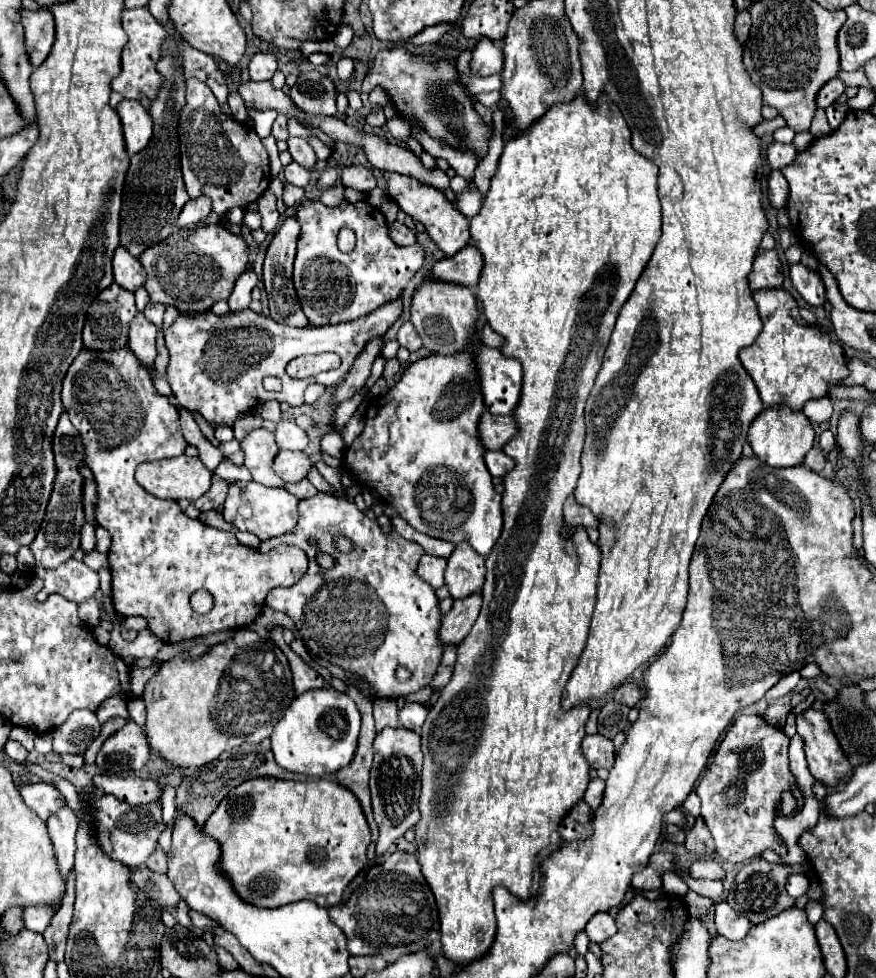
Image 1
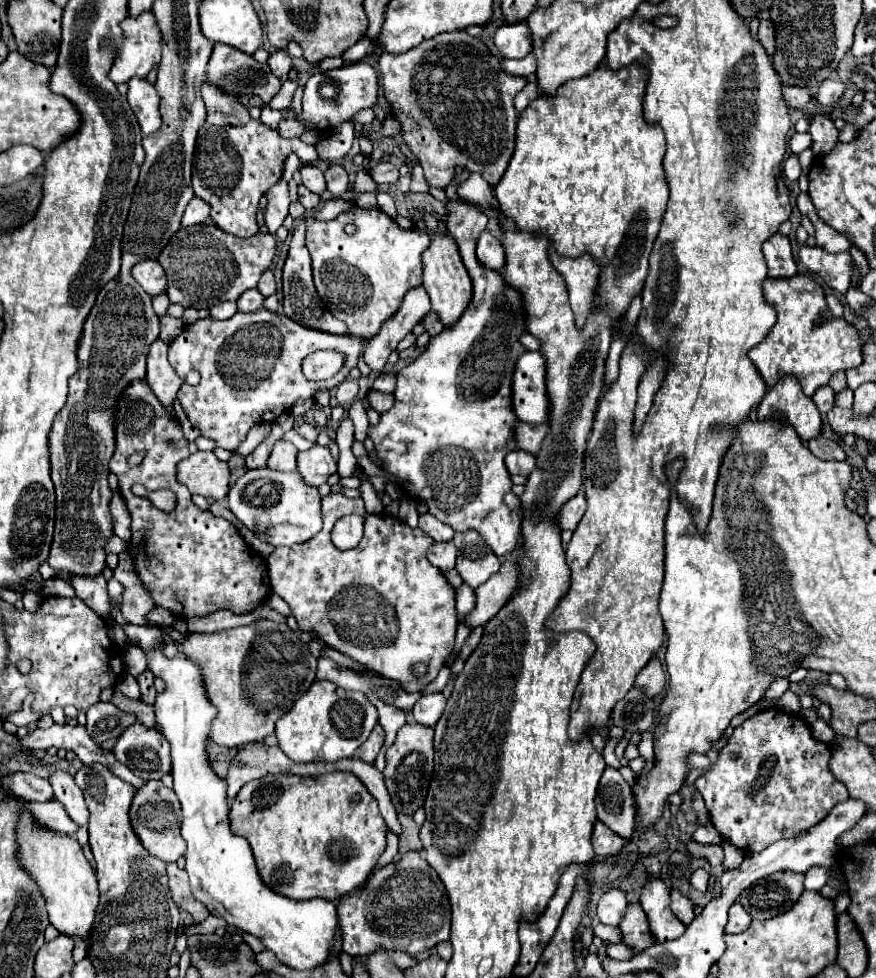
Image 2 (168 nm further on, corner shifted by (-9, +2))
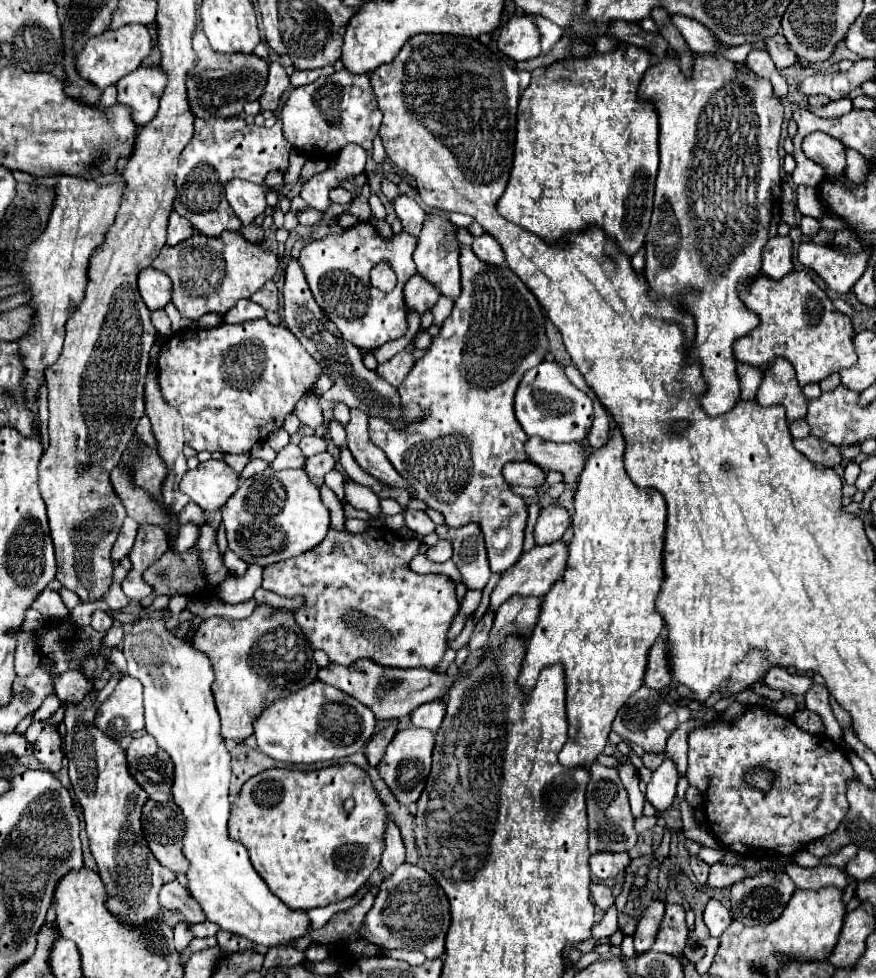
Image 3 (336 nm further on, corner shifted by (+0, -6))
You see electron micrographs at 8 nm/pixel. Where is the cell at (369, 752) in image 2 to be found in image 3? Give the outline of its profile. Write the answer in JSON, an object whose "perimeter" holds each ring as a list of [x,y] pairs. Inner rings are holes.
{"perimeter":[[[386,727],[382,731],[378,731],[366,745],[366,757],[370,761],[372,767],[376,767],[380,763],[380,759],[384,757],[384,751],[386,747],[390,745],[390,741],[394,739],[394,733],[396,733],[396,727]]]}

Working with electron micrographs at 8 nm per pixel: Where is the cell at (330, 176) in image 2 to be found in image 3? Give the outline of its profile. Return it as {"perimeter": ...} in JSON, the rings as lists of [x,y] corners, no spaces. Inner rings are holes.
{"perimeter":[[[338,187],[338,189],[332,189],[330,199],[332,199],[334,203],[340,203],[340,205],[346,207],[346,205],[352,203],[352,193],[350,193],[348,189],[344,189],[344,187]]]}

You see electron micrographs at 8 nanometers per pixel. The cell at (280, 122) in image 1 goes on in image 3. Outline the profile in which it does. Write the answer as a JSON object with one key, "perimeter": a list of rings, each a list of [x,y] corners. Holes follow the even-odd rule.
{"perimeter":[[[346,69],[292,89],[280,111],[280,119],[284,123],[284,137],[296,149],[312,151],[320,157],[324,153],[340,153],[348,143],[356,143],[366,153],[372,153],[372,141],[382,123],[368,75],[354,75]]]}

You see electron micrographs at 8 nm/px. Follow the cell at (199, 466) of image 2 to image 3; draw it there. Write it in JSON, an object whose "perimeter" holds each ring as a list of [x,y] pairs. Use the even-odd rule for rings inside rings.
{"perimeter":[[[210,459],[182,477],[180,491],[200,505],[204,513],[214,513],[224,507],[232,493],[236,493],[238,485],[240,475],[228,463]]]}

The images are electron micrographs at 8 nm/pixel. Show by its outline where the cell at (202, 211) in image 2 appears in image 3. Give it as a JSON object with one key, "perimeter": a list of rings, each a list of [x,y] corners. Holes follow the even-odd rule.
{"perimeter":[[[172,213],[170,221],[168,221],[166,245],[178,245],[180,241],[186,241],[192,235],[194,235],[192,223],[188,219],[184,219],[184,217],[178,217],[178,213]]]}

